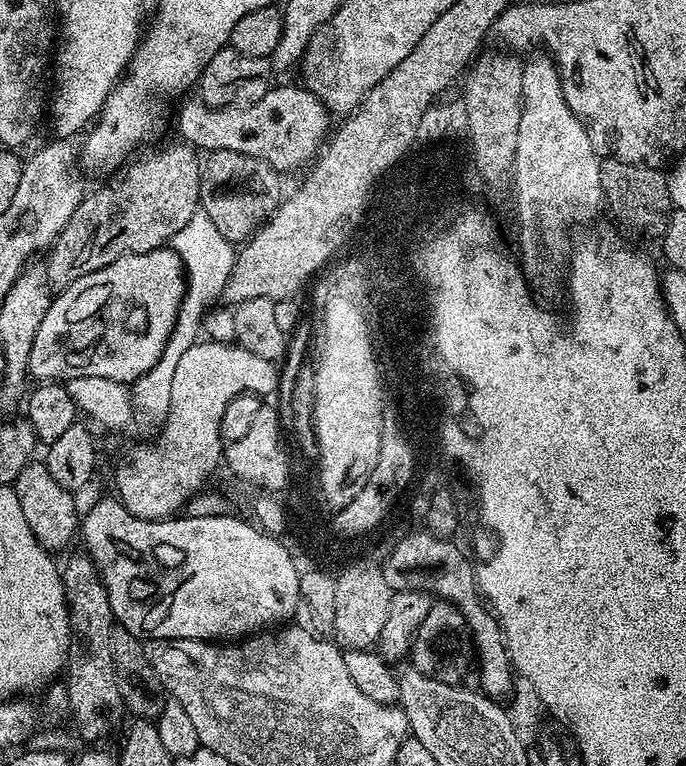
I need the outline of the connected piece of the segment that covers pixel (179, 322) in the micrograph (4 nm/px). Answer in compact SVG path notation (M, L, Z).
M201 208L196 210L194 217L186 222L182 230L178 230L178 234L172 236L170 244L184 264L186 291L183 302L179 306L175 328L163 350L162 358L146 375L140 377L134 390L134 396L144 396L144 400L136 404L137 409L146 411L157 418L166 416L172 407L175 369L183 355L189 352L190 347L199 343L204 319L211 308L223 297L226 282L229 281L230 274L233 272L237 253L235 245L222 237L218 226L215 226L210 216Z

